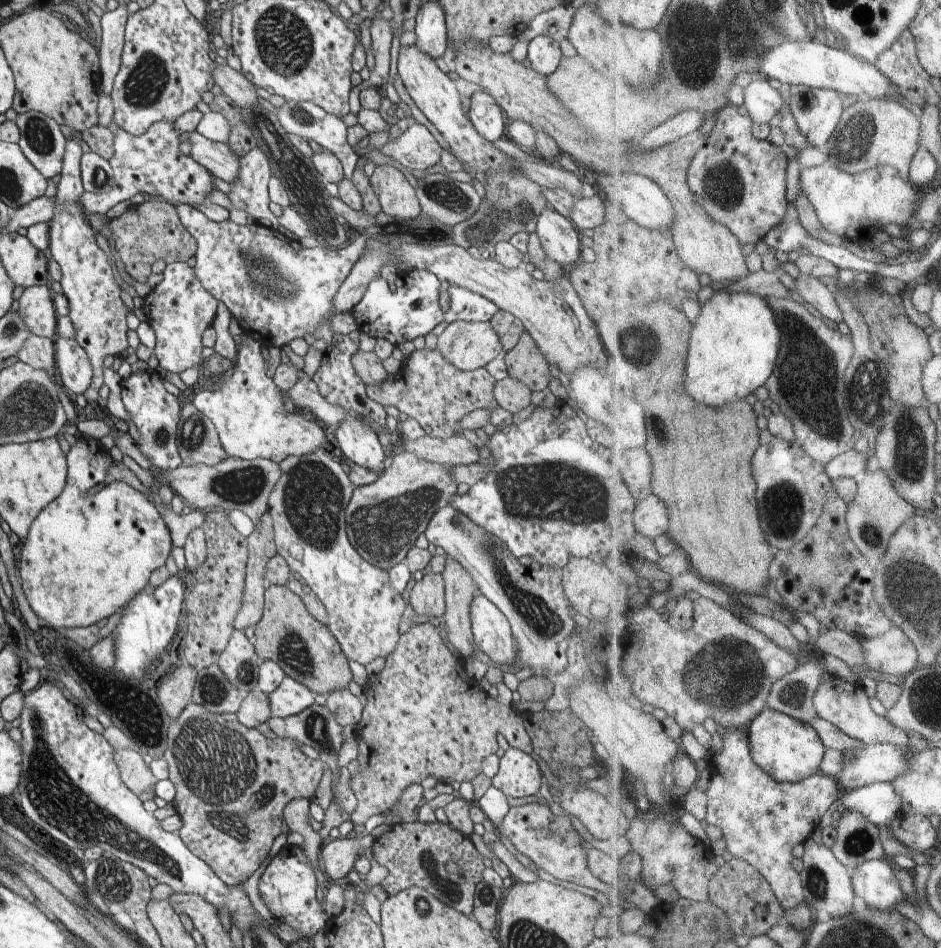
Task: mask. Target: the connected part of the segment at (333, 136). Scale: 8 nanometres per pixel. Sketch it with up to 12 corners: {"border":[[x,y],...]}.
{"border":[[287,100],[276,118],[287,134],[334,153],[352,178],[360,156],[342,118]]}

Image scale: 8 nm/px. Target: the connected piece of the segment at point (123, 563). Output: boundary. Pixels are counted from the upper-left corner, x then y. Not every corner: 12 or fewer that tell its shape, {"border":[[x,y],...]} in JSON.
{"border":[[100,441],[32,522],[22,590],[41,625],[112,616],[167,564],[146,493]]}

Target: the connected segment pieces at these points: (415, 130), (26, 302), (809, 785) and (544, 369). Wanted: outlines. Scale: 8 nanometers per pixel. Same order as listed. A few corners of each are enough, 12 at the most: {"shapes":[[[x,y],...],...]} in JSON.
{"shapes":[[[411,121],[379,151],[412,171],[438,164],[443,148]],[[49,285],[24,289],[18,314],[32,334],[56,336]],[[748,729],[713,754],[707,822],[786,908],[807,902],[796,846],[845,789],[764,770]],[[528,330],[503,357],[508,374],[532,392],[553,378]]]}

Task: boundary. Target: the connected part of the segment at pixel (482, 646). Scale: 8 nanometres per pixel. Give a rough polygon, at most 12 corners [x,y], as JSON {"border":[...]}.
{"border":[[484,595],[470,606],[474,642],[491,666],[515,666],[508,618]]}

